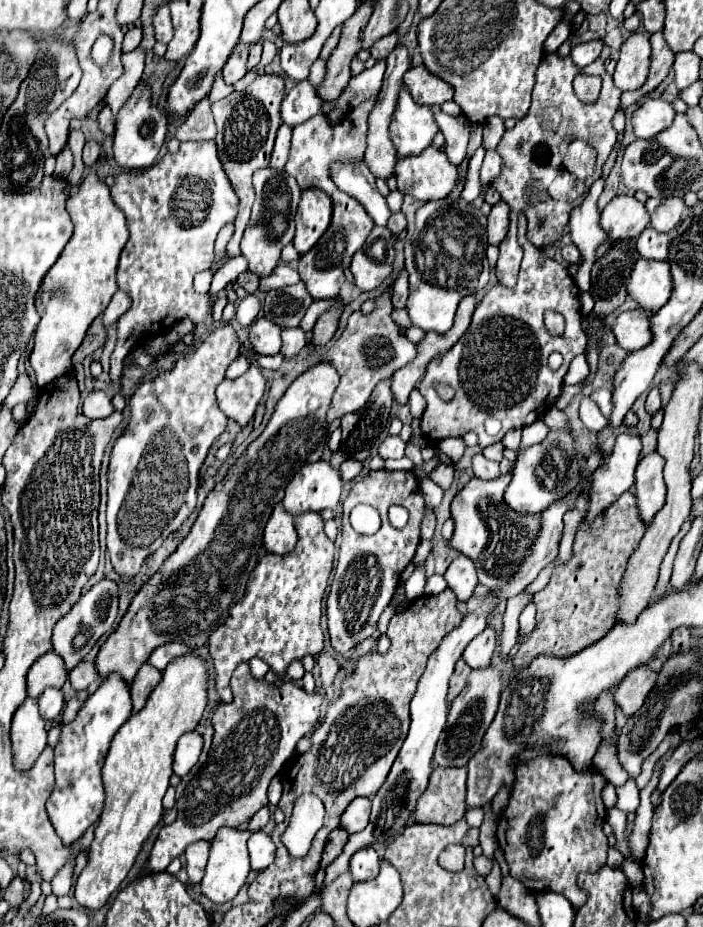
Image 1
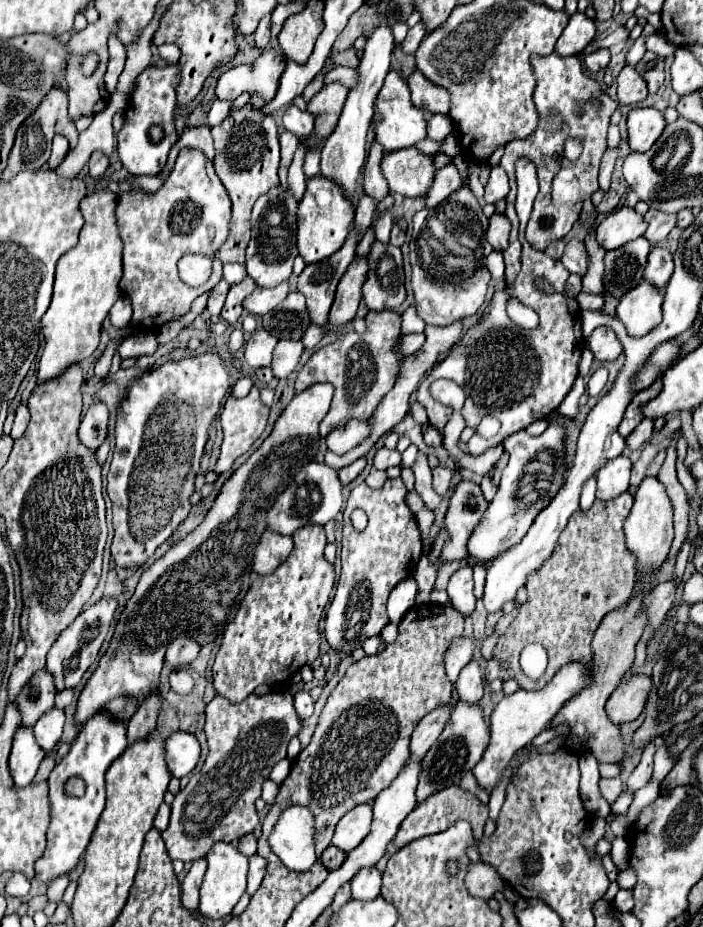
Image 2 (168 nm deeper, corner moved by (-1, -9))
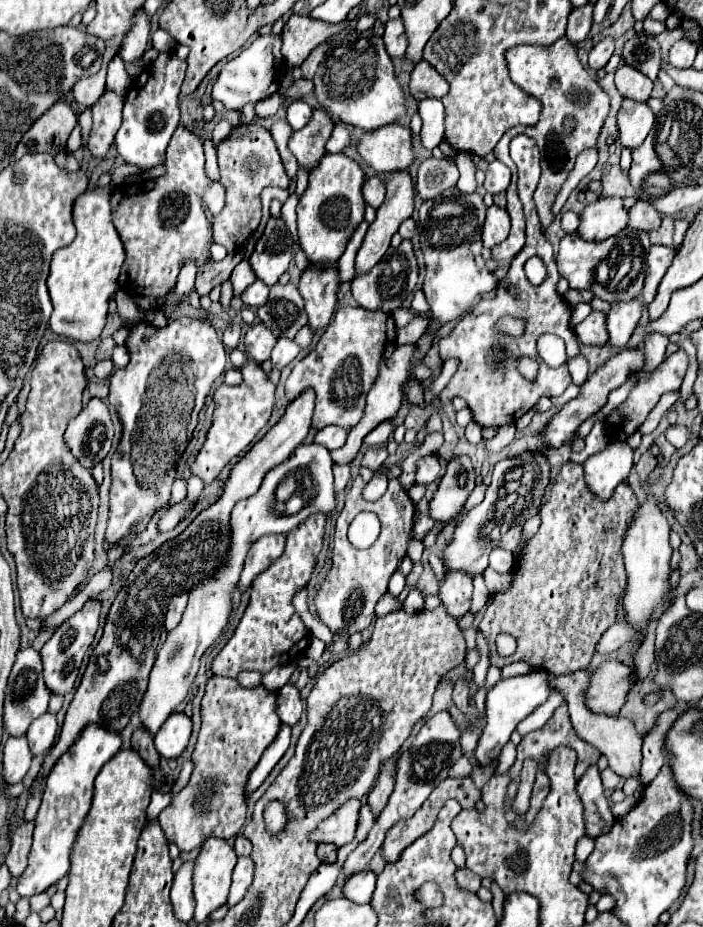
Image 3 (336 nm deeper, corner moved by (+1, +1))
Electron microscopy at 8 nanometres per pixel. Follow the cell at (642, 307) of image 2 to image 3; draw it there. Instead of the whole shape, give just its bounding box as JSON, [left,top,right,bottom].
[606,299,642,349]

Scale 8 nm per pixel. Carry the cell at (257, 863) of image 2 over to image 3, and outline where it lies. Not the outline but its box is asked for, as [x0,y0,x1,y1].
[226,857,254,907]

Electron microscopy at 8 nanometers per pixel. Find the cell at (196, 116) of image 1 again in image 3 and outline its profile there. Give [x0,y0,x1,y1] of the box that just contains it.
[204,141,218,181]

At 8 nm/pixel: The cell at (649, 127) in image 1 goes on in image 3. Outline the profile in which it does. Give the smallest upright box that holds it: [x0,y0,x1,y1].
[618,99,654,147]

